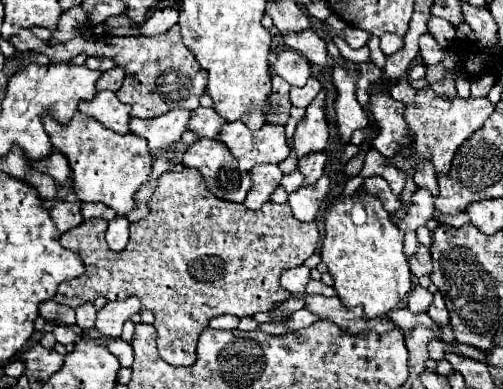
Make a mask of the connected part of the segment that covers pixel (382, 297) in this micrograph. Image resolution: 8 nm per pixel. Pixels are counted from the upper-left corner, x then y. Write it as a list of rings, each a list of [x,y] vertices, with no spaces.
[[[356,193],[334,201],[326,211],[326,235],[320,249],[322,261],[334,279],[334,289],[344,307],[364,307],[364,319],[376,319],[396,309],[412,289],[412,271],[404,255],[400,229],[370,193]]]

